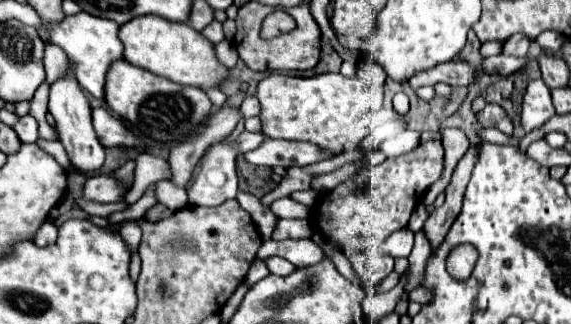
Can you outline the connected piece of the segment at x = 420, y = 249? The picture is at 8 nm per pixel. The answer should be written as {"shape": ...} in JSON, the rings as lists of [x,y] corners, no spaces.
{"shape":[[[417,231],[415,233],[415,245],[413,245],[413,251],[409,255],[409,283],[405,289],[415,289],[421,285],[421,279],[423,279],[423,271],[425,271],[425,263],[427,263],[427,257],[431,253],[431,241],[427,239],[425,231]]]}

